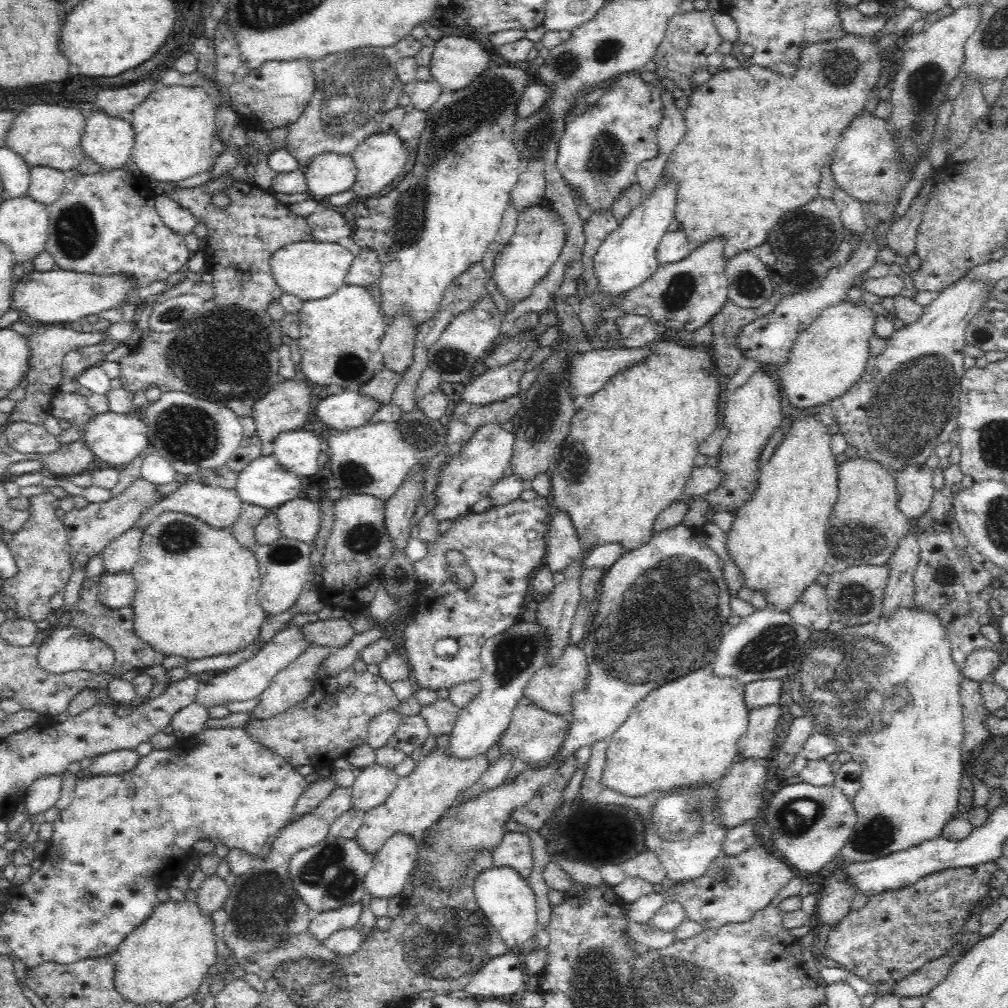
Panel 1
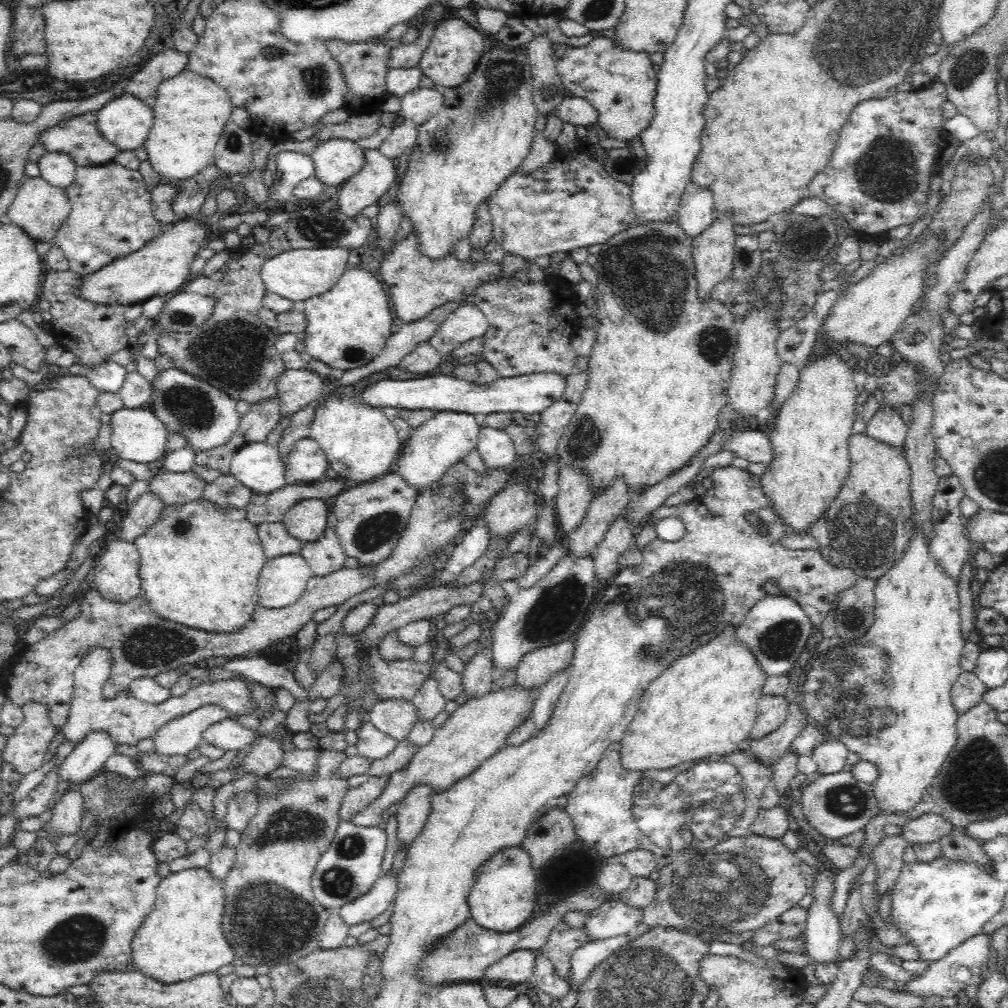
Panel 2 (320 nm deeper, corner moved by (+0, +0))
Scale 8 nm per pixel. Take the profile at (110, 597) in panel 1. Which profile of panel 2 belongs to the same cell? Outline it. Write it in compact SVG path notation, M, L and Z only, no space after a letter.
M112 539L105 543L103 551L98 554L92 566L89 582L105 600L116 604L126 604L142 596L142 579L140 579L140 553L132 542Z

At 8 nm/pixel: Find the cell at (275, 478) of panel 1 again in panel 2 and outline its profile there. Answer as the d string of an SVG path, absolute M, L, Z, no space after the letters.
M266 442L245 443L231 457L228 474L256 494L270 494L292 483L276 446Z

